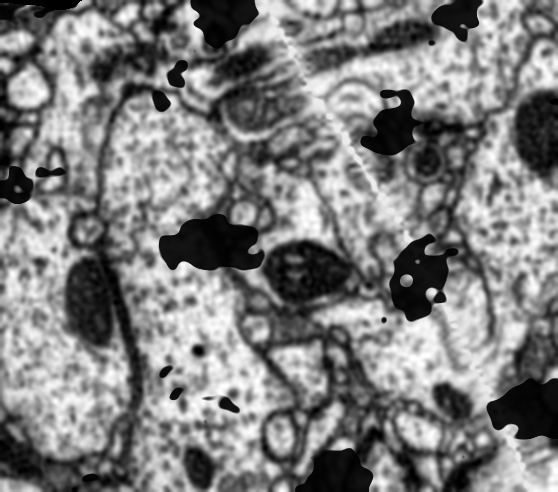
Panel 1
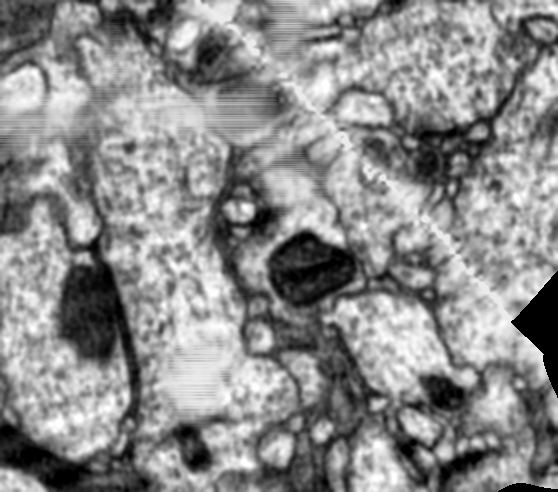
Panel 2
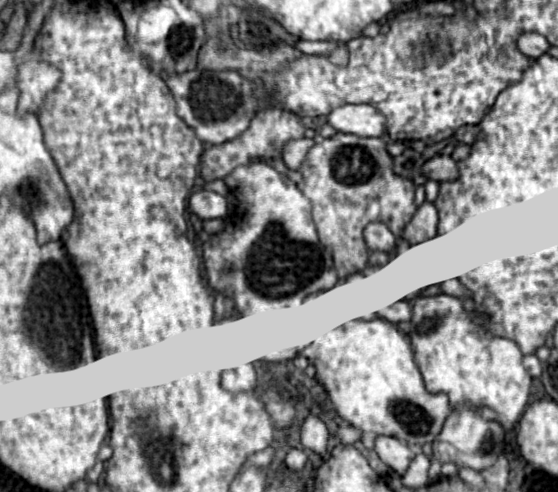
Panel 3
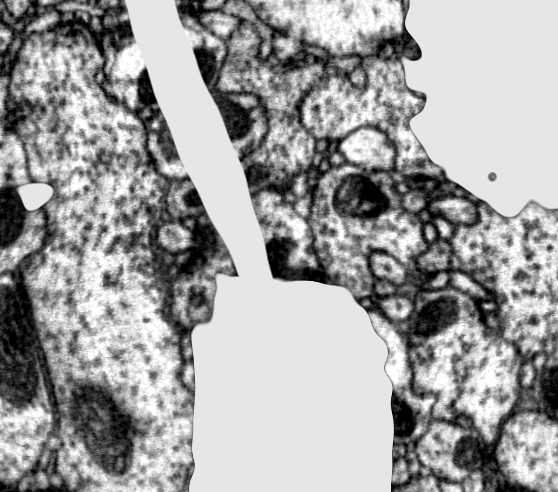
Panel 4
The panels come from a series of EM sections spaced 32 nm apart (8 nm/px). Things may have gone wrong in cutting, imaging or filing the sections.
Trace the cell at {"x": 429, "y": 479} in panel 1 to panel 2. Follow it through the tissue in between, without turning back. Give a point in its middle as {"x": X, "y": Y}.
{"x": 423, "y": 457}

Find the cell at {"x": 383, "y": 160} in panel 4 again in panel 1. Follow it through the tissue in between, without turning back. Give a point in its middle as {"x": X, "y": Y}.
{"x": 356, "y": 99}

